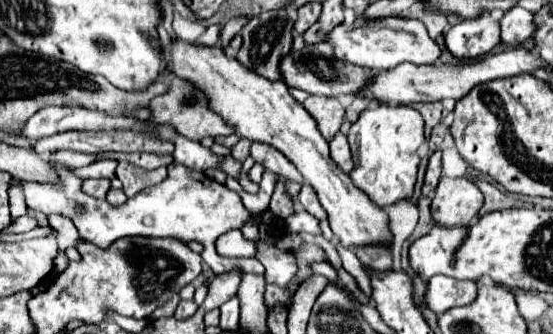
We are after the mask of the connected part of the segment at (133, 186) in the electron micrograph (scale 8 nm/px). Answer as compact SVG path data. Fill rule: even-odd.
M119 162L117 178L123 184L123 192L131 198L139 190L143 190L145 186L153 186L157 182L163 182L167 178L167 170L163 166L155 168L155 170L143 170L143 168L133 166L129 162Z

